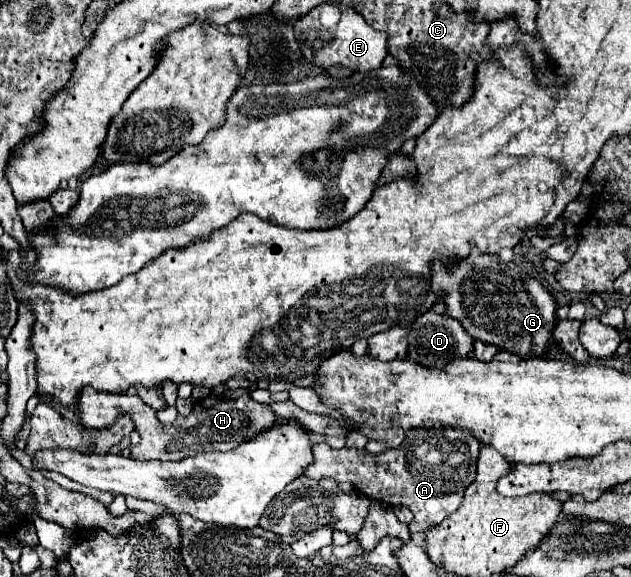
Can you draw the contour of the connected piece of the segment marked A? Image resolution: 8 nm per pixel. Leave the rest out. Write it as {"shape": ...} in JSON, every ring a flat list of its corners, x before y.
{"shape":[[411,430,401,448,369,454,367,450,329,448,325,442,313,446,313,462,305,468,309,478,335,478,337,482,353,482,367,498,377,498,391,506,411,508,415,516,415,532,443,522,453,514,463,498,465,488,475,480,479,458,479,442,463,430]]}

